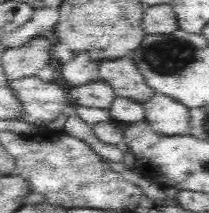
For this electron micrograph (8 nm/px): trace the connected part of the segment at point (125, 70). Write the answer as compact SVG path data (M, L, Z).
M128 57L116 59L116 61L102 61L98 63L100 79L110 83L116 97L131 99L132 101L143 104L155 93L148 87L144 76L138 71L134 61Z

